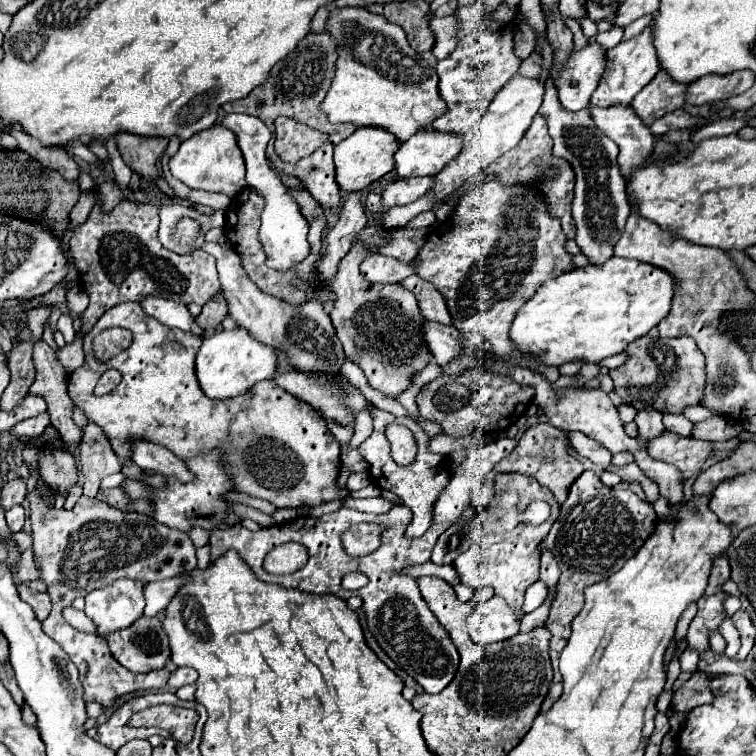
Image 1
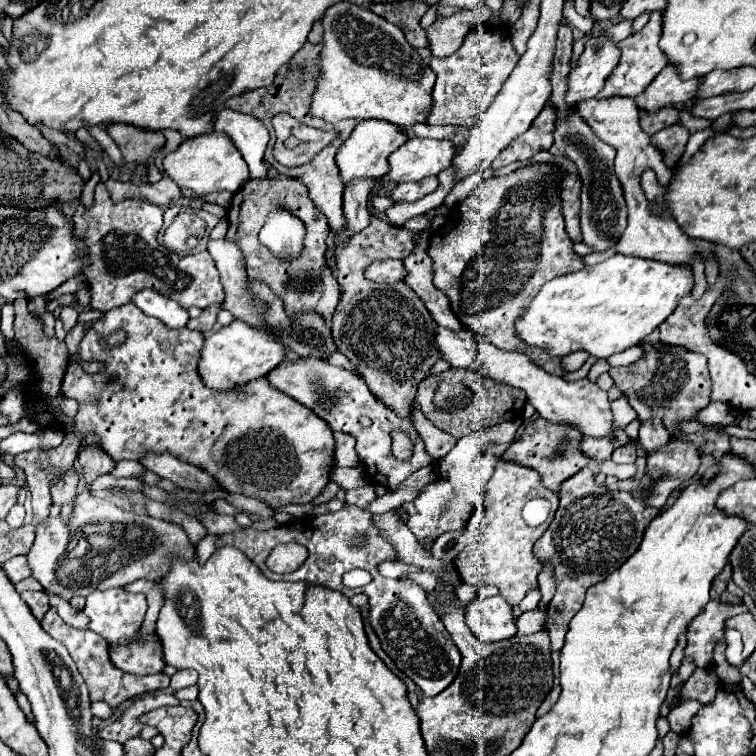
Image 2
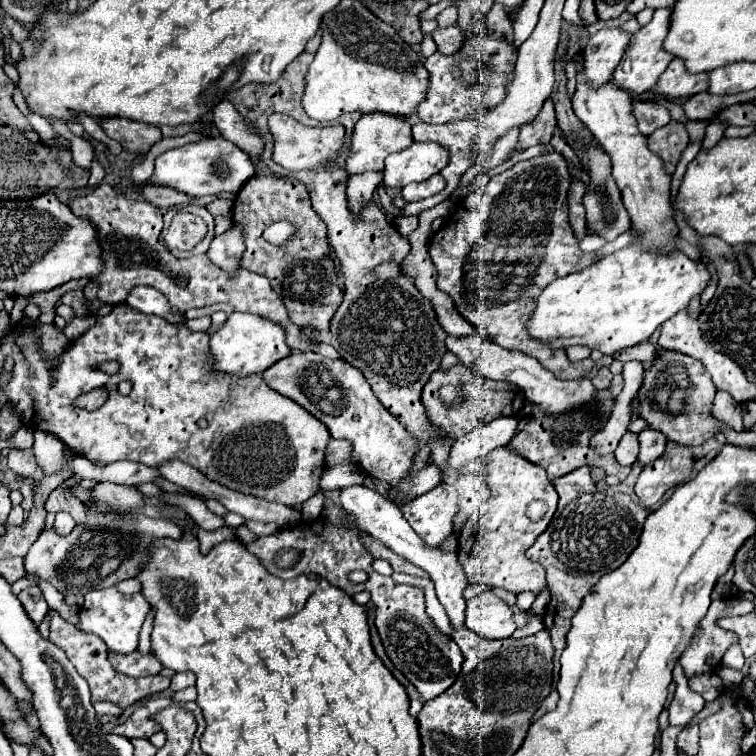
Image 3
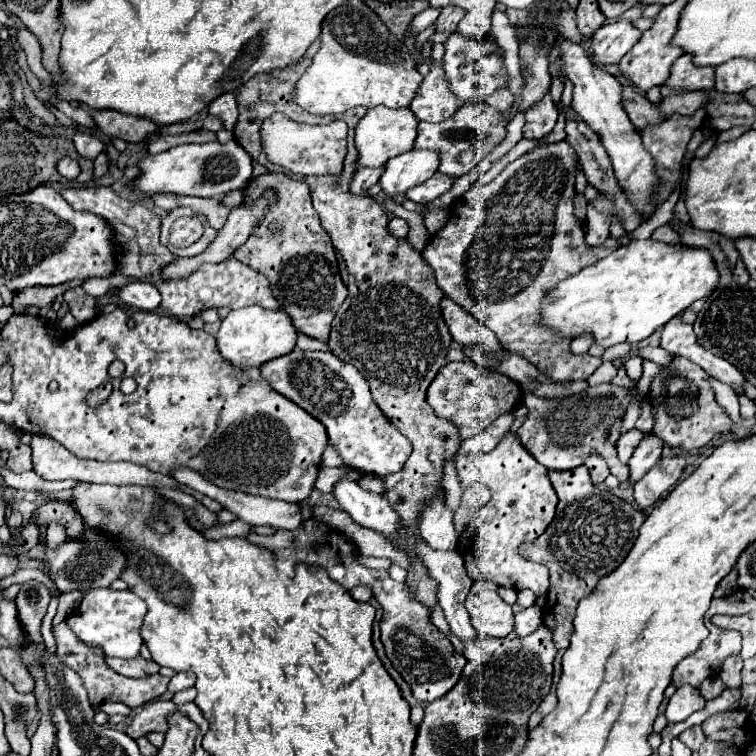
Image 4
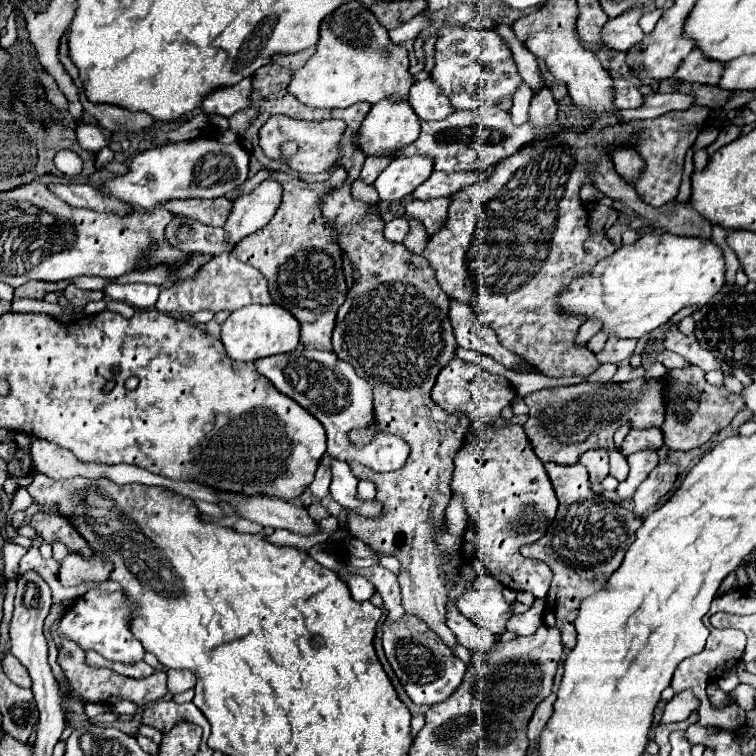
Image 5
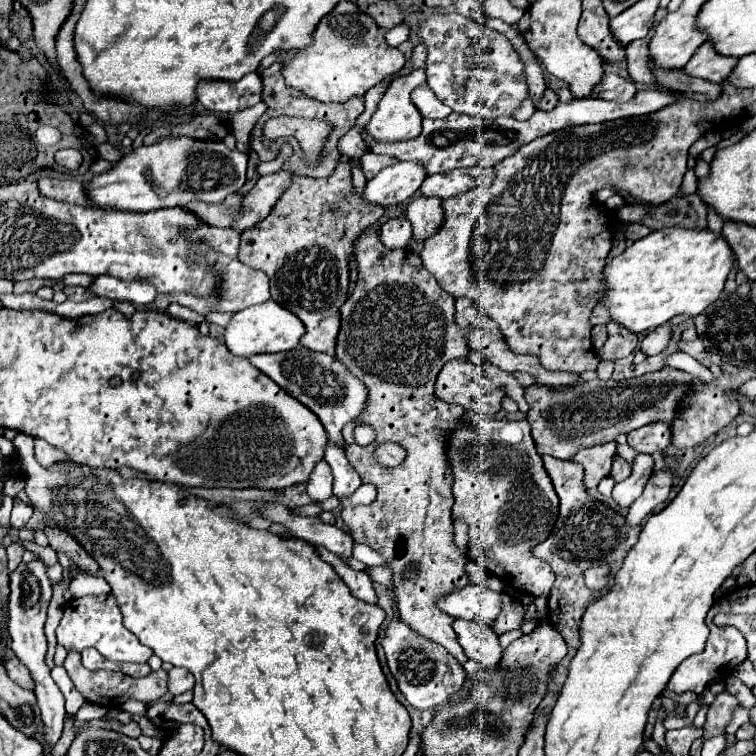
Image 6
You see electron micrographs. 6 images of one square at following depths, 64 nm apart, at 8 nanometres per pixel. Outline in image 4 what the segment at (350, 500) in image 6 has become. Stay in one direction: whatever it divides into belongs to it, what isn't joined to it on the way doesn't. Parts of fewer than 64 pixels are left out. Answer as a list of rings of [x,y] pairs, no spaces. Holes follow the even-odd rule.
[[[362,476],[362,478],[358,480],[358,486],[362,486],[362,490],[376,492],[376,494],[380,494],[380,492],[384,490],[382,480],[380,480],[380,478],[374,478],[374,476]]]

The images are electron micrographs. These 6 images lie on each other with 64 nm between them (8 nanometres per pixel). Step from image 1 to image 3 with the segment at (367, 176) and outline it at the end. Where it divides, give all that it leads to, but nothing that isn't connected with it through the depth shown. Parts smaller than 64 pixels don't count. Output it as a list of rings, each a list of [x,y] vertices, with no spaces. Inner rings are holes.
[[[386,112],[364,114],[354,126],[350,156],[346,160],[346,170],[350,176],[366,172],[366,170],[384,170],[386,156],[390,156],[392,152],[402,152],[412,142],[414,142],[412,140],[412,124],[408,118],[404,118],[404,116],[400,118],[400,116],[386,114]]]

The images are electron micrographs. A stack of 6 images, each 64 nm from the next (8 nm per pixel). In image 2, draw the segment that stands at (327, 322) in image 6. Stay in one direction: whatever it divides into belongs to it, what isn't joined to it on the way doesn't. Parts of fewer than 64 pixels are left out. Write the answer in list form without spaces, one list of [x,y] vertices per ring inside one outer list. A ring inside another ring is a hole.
[[[264,178],[264,180],[248,180],[232,198],[228,208],[228,222],[230,232],[228,236],[240,244],[244,258],[246,258],[246,272],[252,280],[266,280],[270,288],[284,300],[286,312],[290,312],[290,318],[298,318],[306,310],[314,310],[320,314],[326,322],[332,318],[338,300],[340,300],[340,286],[326,264],[326,238],[328,238],[328,224],[326,218],[314,208],[312,200],[308,198],[306,186],[298,178]],[[284,206],[288,212],[292,212],[296,218],[300,218],[306,226],[304,236],[304,248],[298,258],[294,260],[278,260],[264,244],[258,240],[258,232],[262,230],[268,214]],[[234,220],[236,220],[236,232],[234,232]]]

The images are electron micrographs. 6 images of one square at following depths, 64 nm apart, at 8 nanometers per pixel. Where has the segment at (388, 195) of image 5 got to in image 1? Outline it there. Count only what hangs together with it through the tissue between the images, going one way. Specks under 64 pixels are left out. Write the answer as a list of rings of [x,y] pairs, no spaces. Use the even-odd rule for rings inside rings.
[[[416,132],[394,154],[398,178],[436,176],[464,148],[464,138],[446,132]]]

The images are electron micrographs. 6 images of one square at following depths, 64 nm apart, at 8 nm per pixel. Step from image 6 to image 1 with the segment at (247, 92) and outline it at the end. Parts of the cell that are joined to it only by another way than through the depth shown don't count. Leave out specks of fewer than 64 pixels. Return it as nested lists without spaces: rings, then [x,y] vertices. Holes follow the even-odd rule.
[[[226,114],[222,118],[222,126],[230,128],[238,138],[238,148],[242,150],[244,160],[246,160],[246,170],[248,170],[246,182],[248,182],[248,186],[256,188],[266,198],[266,206],[262,212],[262,226],[260,226],[260,242],[268,254],[266,264],[270,264],[270,268],[274,268],[274,270],[288,270],[294,264],[302,262],[304,256],[310,252],[310,244],[306,240],[308,222],[300,214],[298,204],[290,198],[288,188],[282,184],[280,176],[268,166],[266,144],[268,144],[272,134],[260,118],[254,118],[248,114]]]

